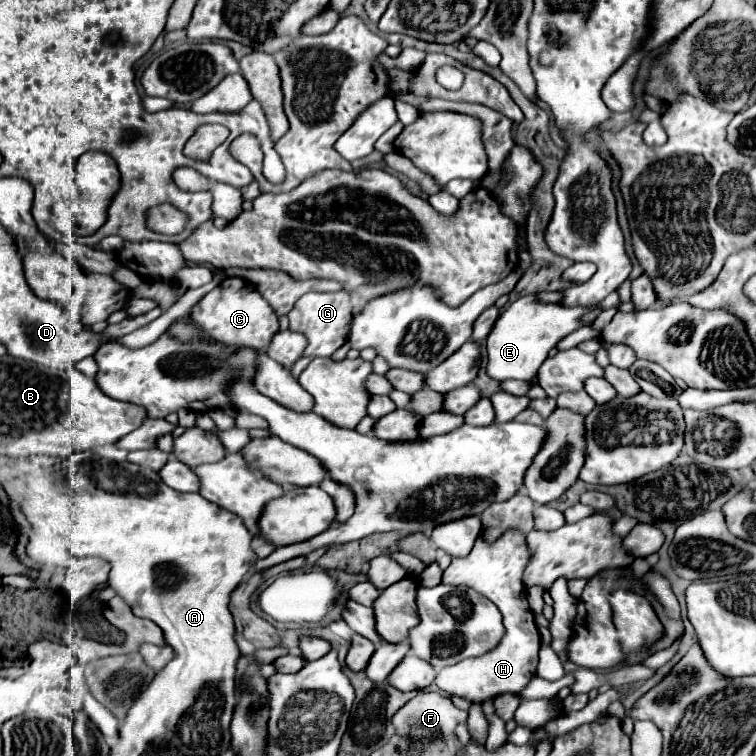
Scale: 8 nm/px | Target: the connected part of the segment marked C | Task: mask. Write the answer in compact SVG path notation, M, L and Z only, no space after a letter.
M227 277L223 279L213 291L209 291L193 309L191 317L207 329L207 335L213 337L215 341L223 341L227 345L243 345L243 347L253 347L253 349L265 349L269 339L275 335L279 329L277 315L269 307L269 303L259 295L259 291L237 277Z

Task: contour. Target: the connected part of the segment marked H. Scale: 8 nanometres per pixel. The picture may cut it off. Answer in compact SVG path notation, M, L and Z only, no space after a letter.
M507 531L503 537L499 537L493 543L477 539L471 553L463 559L453 559L451 565L443 573L443 581L447 585L467 585L487 597L491 603L497 605L497 609L503 615L503 627L505 635L499 641L499 645L491 651L487 651L483 657L465 659L457 665L445 667L437 673L435 685L443 689L447 695L465 697L469 701L483 703L485 699L503 695L503 693L521 693L529 681L535 677L537 669L537 651L541 647L541 635L535 625L533 611L527 603L527 589L521 581L523 569L529 563L529 549L525 543L525 537L517 531Z

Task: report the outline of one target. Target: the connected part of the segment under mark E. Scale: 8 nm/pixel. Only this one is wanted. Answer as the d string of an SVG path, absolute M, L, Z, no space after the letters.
M533 295L519 297L499 315L487 337L487 375L497 381L533 381L541 363L547 359L547 353L557 345L557 341L581 327L579 319L583 313L585 309L581 307L571 309L563 305L537 303Z

